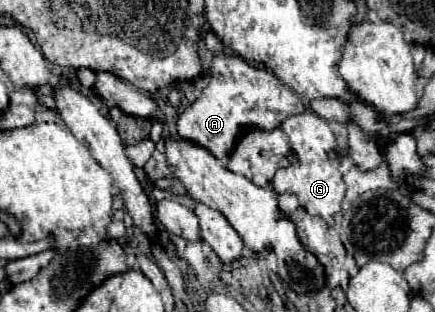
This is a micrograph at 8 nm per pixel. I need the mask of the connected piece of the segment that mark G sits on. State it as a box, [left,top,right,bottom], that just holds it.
[271,110,345,216]

